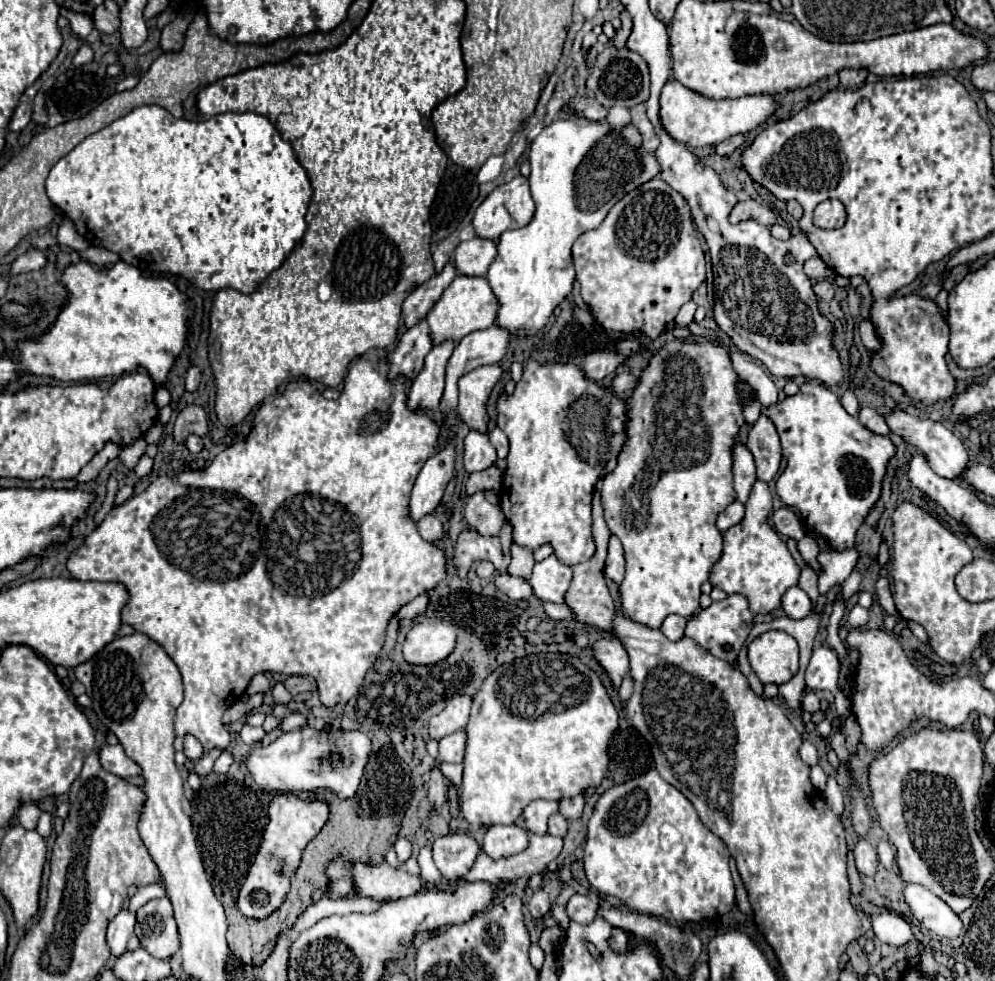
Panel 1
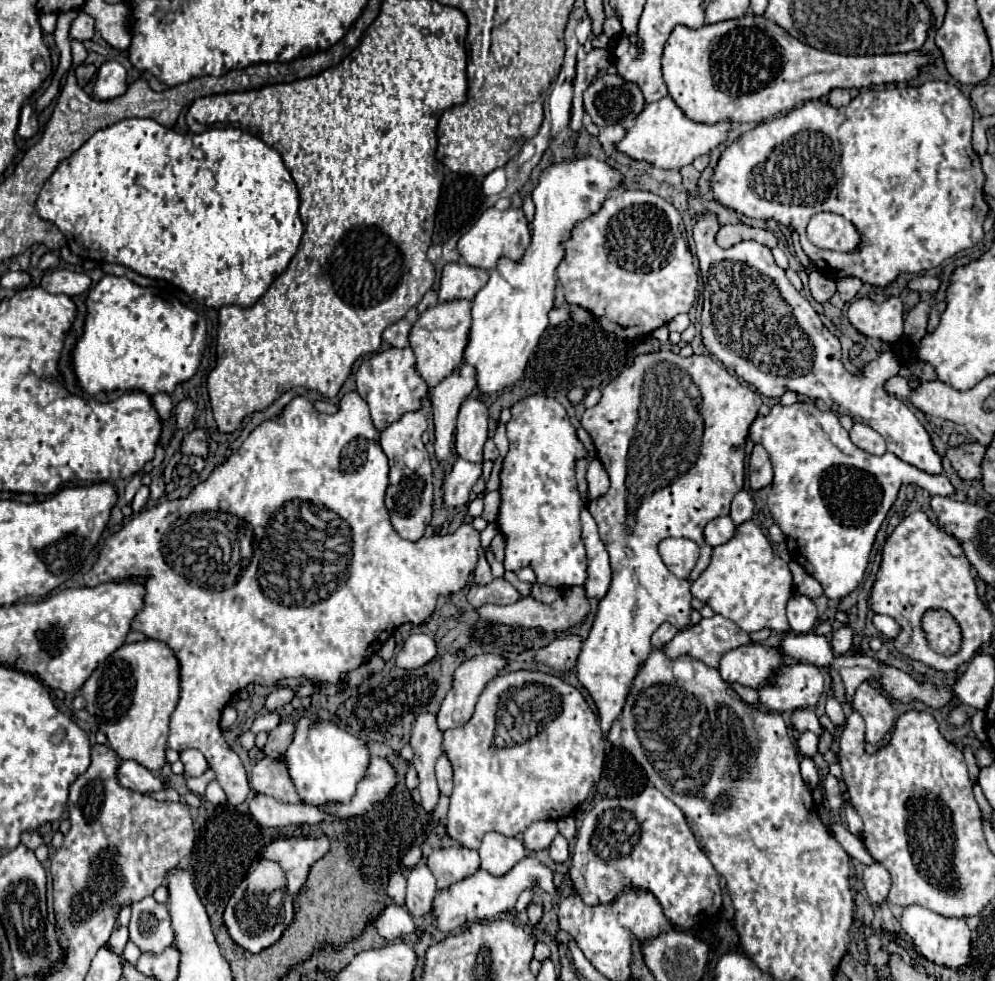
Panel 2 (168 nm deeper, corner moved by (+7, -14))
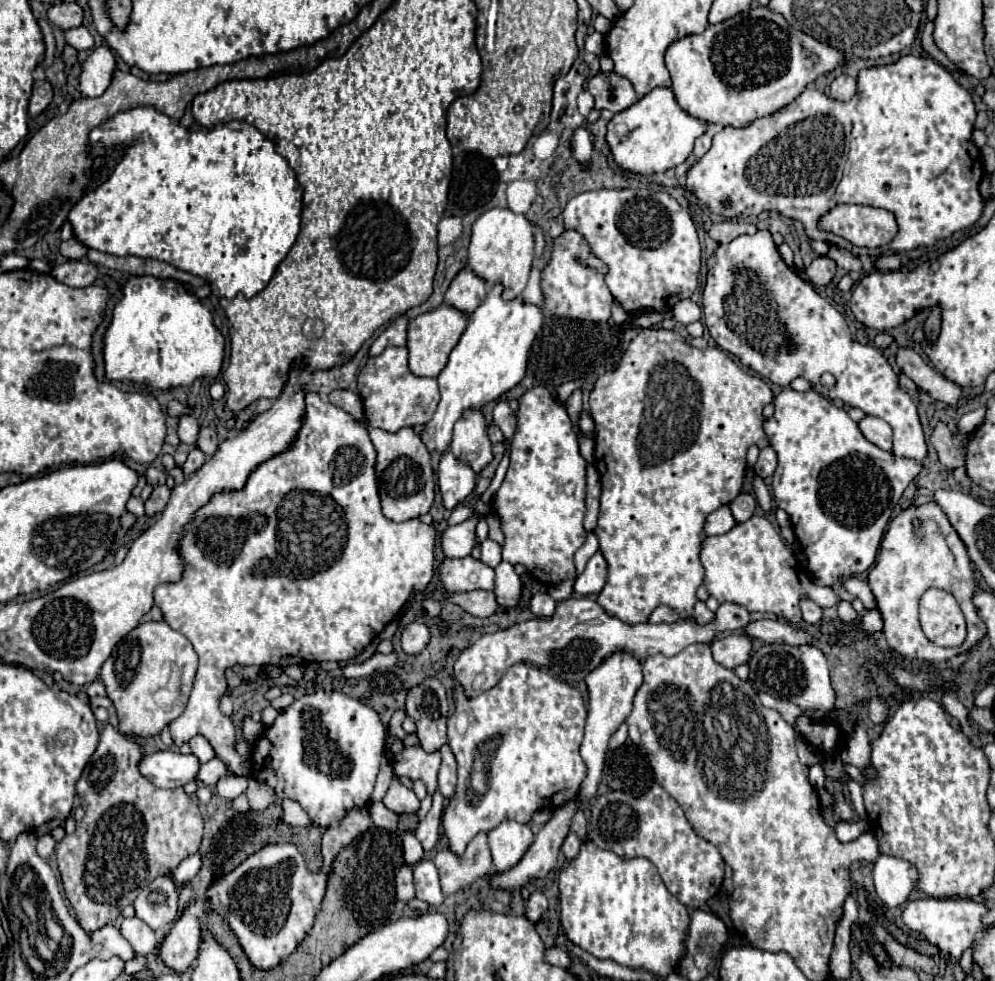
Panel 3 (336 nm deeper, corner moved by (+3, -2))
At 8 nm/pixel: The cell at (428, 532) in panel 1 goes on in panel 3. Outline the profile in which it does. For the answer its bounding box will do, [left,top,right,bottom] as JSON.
[370,427,434,521]

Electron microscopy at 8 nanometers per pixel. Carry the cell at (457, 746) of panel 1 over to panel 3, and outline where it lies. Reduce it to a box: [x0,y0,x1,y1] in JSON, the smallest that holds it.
[438,745,456,797]

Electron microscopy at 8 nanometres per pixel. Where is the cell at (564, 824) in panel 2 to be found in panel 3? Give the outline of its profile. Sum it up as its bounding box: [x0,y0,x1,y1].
[570,809,586,837]

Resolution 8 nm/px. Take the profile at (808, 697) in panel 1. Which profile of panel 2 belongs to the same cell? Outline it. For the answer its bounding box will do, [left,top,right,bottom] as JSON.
[790,709,822,735]

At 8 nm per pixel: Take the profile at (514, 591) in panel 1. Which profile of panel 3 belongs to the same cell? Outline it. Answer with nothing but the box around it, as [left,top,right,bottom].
[438,557,494,593]

